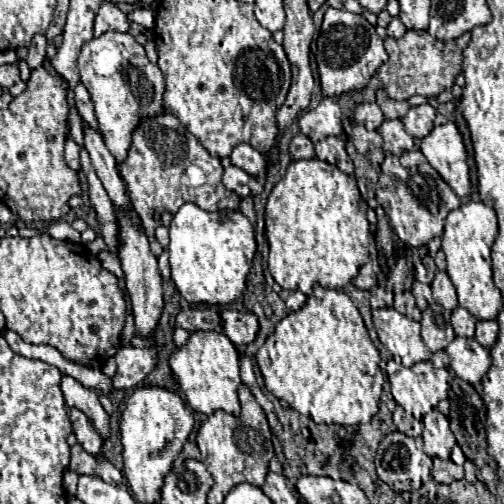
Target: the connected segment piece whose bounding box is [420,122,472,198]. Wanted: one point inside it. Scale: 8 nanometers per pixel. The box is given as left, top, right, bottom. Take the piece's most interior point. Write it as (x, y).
(444, 148)

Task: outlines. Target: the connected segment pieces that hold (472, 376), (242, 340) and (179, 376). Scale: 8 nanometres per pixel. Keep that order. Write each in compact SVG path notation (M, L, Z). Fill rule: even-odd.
M456 338L448 348L450 356L450 368L454 374L470 384L476 384L482 380L482 376L490 370L492 358L486 348L482 348L474 338Z
M224 310L222 312L222 326L224 326L224 334L236 344L250 344L254 342L256 338L256 332L258 332L258 318L248 312L248 314L242 314L242 312L236 312L236 310Z
M202 330L194 332L190 340L170 356L170 368L194 412L210 416L216 410L224 410L228 414L240 416L240 402L238 402L238 386L242 384L240 358L234 344L224 334Z

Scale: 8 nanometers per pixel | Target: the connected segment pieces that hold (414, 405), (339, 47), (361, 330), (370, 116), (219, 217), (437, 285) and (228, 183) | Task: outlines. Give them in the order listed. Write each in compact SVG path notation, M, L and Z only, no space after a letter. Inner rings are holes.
M388 360L388 380L394 400L410 410L416 420L448 398L448 370L434 368L432 362L420 362L410 368Z
M336 8L326 10L316 44L318 48L314 56L324 96L340 96L346 92L366 88L374 72L388 60L388 54L384 50L380 36L376 34L376 28L368 24L364 16L352 14L348 10L336 10Z
M316 286L314 294L308 296L302 310L286 316L276 324L274 334L258 350L256 360L262 370L266 390L272 392L278 400L288 402L290 408L298 410L300 414L308 414L316 424L366 424L378 412L380 394L386 380L385 373L378 366L380 354L368 336L358 308L342 290Z
M358 104L354 110L354 122L364 124L368 130L378 130L378 126L384 122L384 114L378 108L378 104Z
M184 204L172 218L168 252L172 280L190 304L230 304L246 286L256 252L254 228L240 210L204 212L196 204Z
M436 272L436 278L432 282L432 292L434 292L434 300L448 312L452 312L458 306L456 300L456 290L454 284L450 282L446 272Z
M228 166L224 170L224 176L222 176L222 182L228 190L236 192L240 198L246 198L250 194L250 188L248 188L248 182L250 182L250 176L242 170L242 168L236 168L236 166Z

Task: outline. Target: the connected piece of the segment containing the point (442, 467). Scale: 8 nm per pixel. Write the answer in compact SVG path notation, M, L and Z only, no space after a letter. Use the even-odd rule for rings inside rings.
M434 458L434 466L432 466L432 478L438 482L450 482L450 474L446 470L446 462L440 458Z

